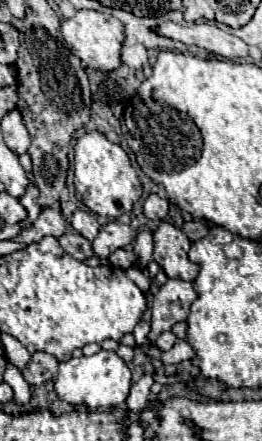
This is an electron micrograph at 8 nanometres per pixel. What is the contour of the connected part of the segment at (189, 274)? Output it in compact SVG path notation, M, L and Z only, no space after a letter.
M164 220L152 232L152 238L154 238L154 260L168 278L192 282L198 276L198 264L192 264L188 260L190 240L180 228Z

